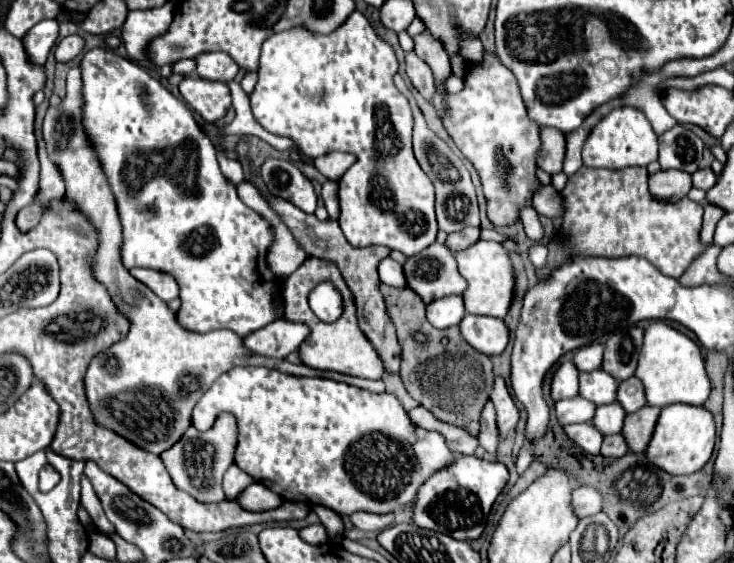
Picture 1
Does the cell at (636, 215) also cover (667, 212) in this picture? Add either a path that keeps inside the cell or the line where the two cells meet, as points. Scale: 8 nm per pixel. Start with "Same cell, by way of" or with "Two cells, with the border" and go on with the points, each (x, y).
Same cell, by way of (654, 217)

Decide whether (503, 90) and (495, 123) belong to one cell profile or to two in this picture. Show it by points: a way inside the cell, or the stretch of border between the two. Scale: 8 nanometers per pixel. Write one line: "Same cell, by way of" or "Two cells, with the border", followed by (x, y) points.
Same cell, by way of (507, 107)

